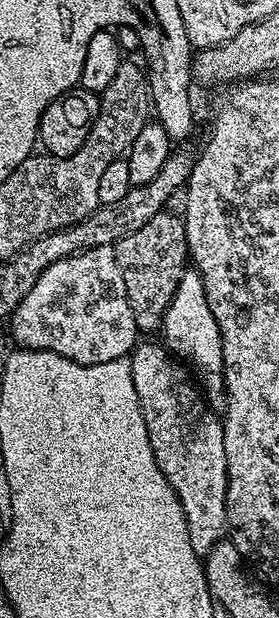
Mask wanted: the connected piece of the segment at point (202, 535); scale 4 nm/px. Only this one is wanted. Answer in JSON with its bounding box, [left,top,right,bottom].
[128,343,228,556]

